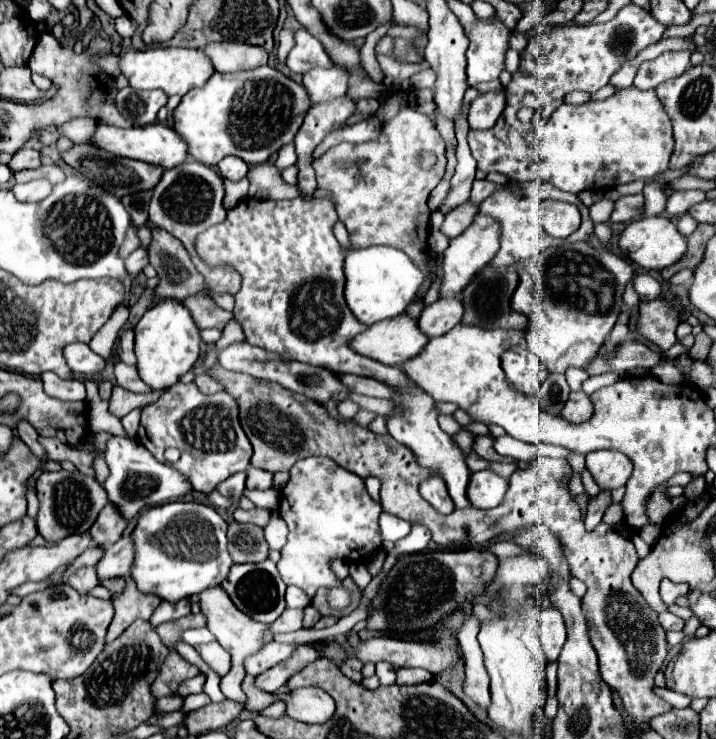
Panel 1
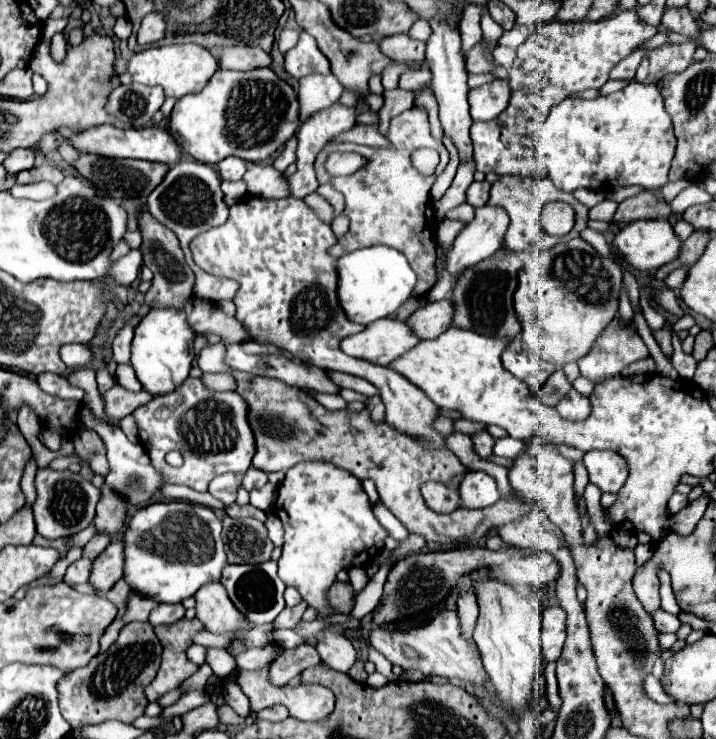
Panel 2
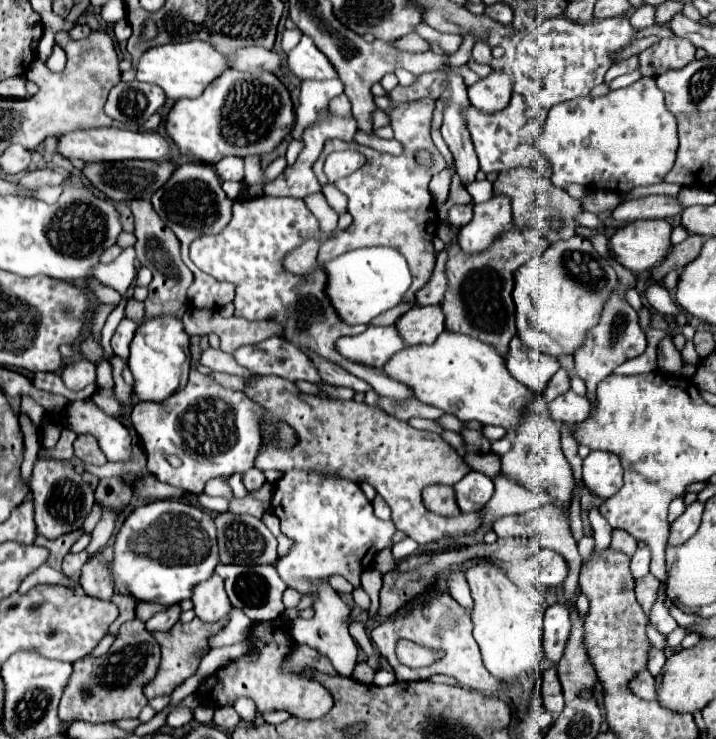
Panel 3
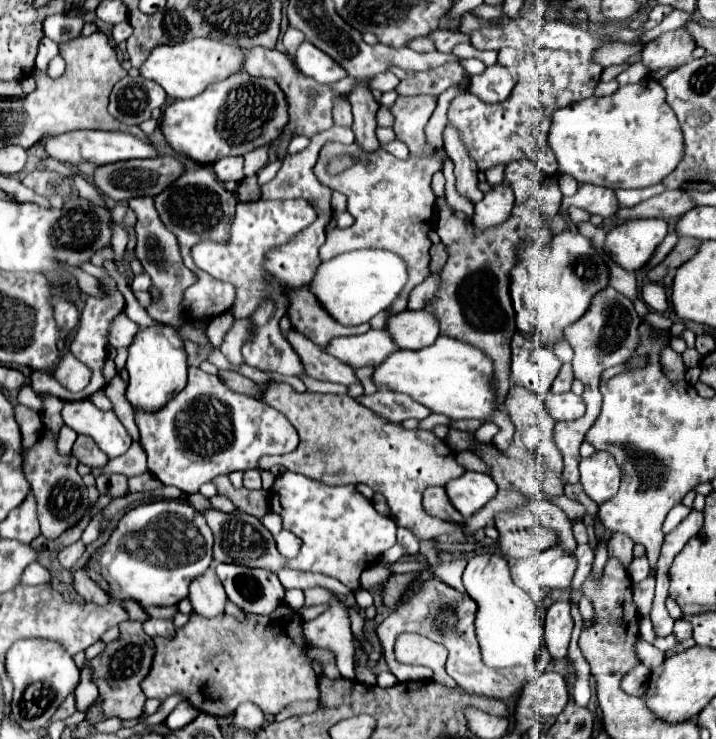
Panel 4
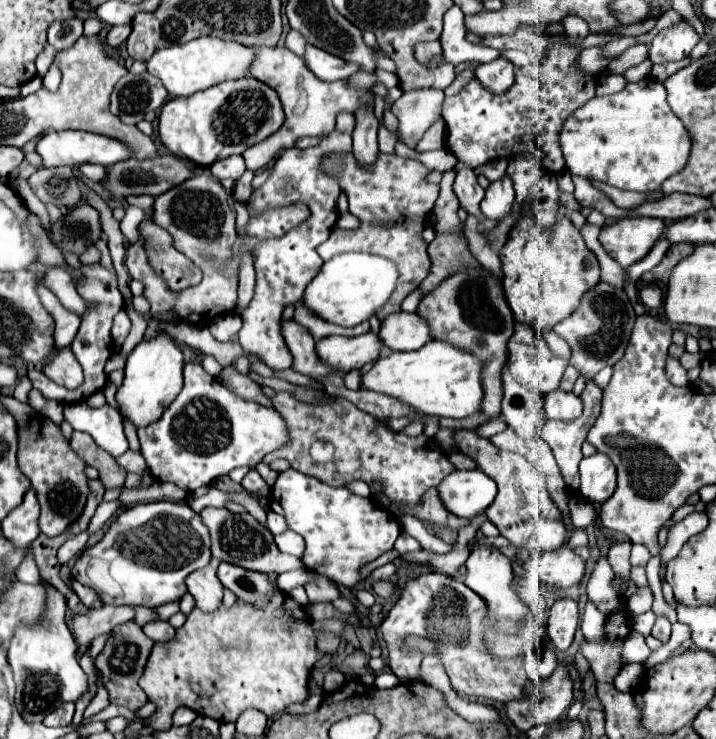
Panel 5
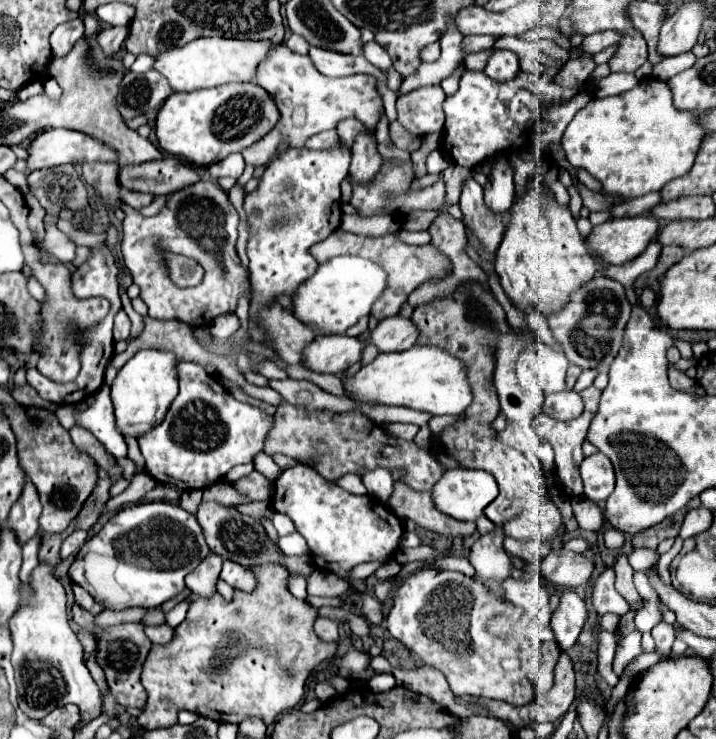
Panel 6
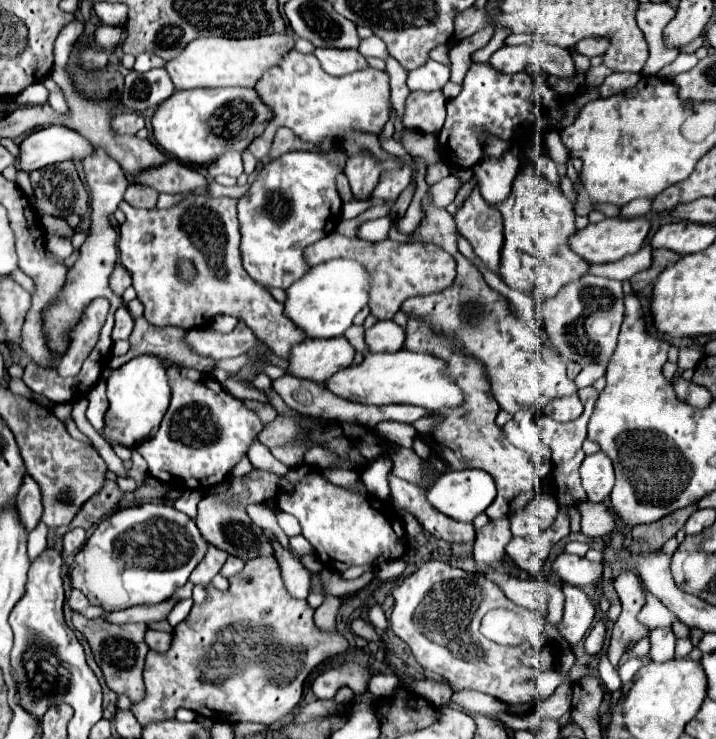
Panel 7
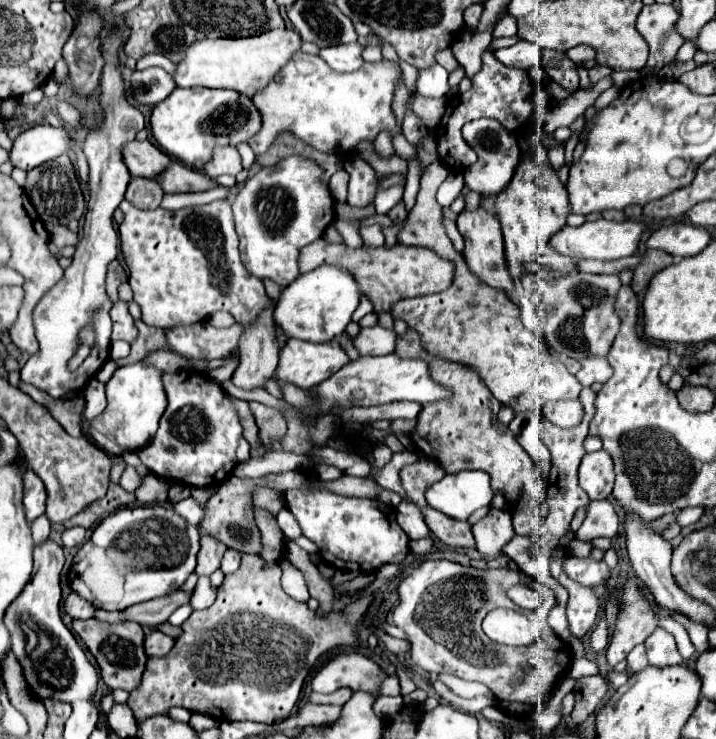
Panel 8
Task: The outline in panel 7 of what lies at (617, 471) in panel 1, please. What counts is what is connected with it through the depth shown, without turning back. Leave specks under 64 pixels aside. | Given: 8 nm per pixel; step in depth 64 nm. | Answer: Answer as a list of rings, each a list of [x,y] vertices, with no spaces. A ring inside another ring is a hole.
[[[604,452],[586,456],[580,466],[582,486],[590,502],[604,502],[614,486],[614,468]]]

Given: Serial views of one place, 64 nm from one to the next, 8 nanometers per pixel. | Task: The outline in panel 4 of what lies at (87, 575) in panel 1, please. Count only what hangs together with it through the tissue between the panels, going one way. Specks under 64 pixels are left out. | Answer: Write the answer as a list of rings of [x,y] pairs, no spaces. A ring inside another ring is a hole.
[[[78,540],[76,544],[72,544],[72,546],[68,546],[68,548],[64,548],[60,554],[58,554],[58,560],[60,560],[60,564],[62,564],[62,568],[66,568],[66,570],[70,570],[76,562],[78,562],[78,558],[82,556],[86,552],[86,546]]]

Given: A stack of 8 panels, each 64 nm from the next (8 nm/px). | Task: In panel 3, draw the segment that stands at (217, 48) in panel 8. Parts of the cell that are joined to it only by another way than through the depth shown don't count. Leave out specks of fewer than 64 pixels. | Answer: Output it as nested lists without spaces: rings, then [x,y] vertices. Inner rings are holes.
[[[192,40],[184,44],[166,44],[166,46],[156,46],[144,52],[144,56],[138,60],[136,66],[136,78],[140,82],[148,84],[158,84],[164,94],[170,100],[180,100],[180,98],[196,98],[204,92],[204,88],[220,76],[228,68],[228,56],[220,54],[214,50],[208,42]]]

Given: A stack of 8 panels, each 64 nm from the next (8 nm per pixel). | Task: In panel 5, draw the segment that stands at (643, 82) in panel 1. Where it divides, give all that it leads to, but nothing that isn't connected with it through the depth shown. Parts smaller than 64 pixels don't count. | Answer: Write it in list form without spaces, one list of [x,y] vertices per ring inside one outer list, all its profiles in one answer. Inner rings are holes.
[[[682,20],[680,24],[658,32],[658,36],[648,44],[648,60],[652,64],[684,60],[690,56],[698,40],[700,36],[696,34],[696,30],[686,20]]]

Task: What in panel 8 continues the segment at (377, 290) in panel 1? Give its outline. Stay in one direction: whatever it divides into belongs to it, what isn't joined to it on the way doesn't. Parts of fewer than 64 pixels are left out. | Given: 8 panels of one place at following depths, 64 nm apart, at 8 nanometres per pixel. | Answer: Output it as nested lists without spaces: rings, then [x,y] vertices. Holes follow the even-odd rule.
[[[324,264],[312,272],[300,274],[298,280],[294,280],[288,288],[282,290],[274,318],[288,338],[292,336],[308,342],[328,342],[342,336],[354,310],[360,304],[360,296],[360,286],[346,268]]]

